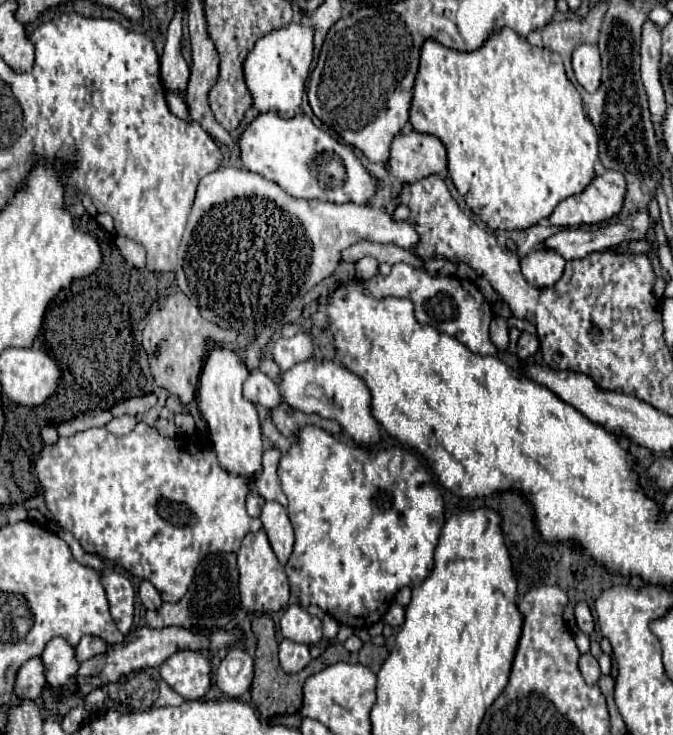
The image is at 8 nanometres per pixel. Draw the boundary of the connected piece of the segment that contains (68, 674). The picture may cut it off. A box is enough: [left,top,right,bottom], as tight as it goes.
[41,638,79,690]

